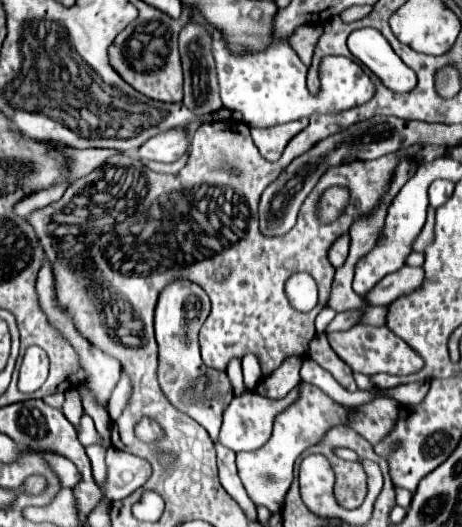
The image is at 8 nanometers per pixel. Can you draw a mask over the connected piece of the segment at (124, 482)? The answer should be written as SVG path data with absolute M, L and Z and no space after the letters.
M111 447L107 449L105 461L107 461L107 481L103 493L109 501L125 499L151 477L149 461L137 455Z

